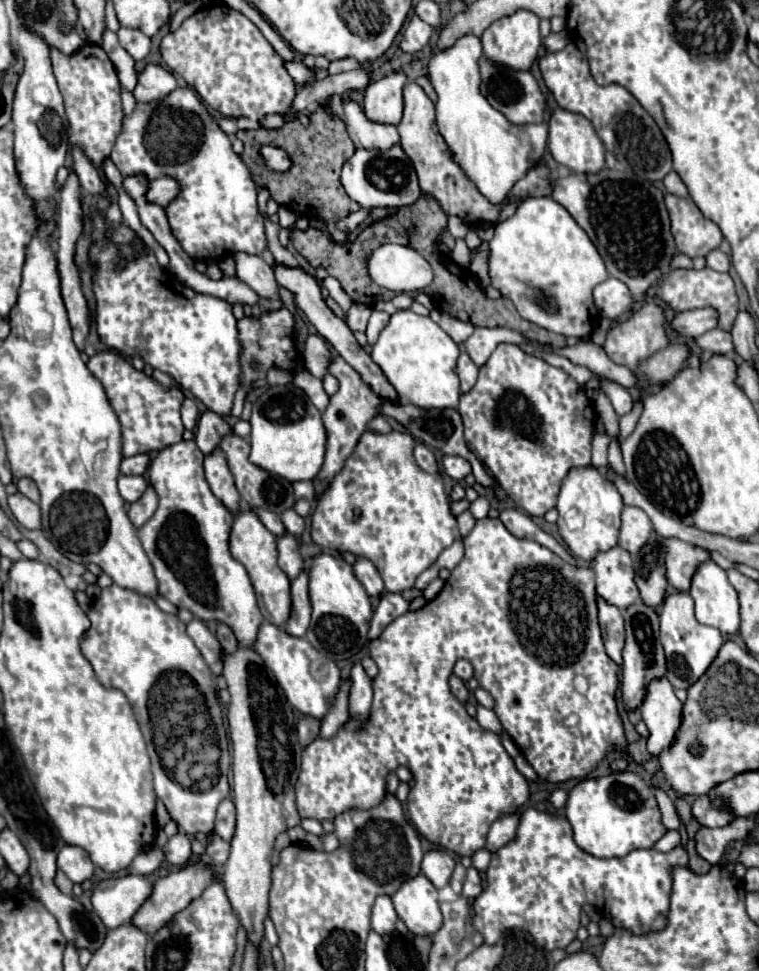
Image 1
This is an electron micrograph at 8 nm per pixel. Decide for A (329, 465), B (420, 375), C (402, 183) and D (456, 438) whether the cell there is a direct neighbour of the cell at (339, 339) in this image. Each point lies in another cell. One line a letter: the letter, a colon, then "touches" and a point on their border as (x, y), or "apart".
A: touches (361, 378)
B: touches (385, 375)
C: apart
D: touches (392, 402)

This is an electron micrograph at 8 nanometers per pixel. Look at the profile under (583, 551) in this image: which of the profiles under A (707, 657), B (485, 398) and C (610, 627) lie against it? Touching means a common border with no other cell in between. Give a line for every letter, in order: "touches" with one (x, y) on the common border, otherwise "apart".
A: apart
B: touches (564, 478)
C: apart

